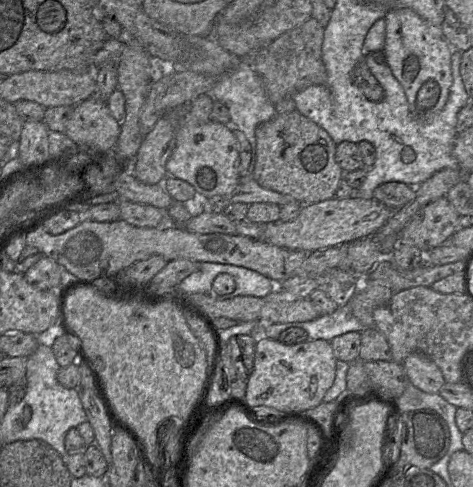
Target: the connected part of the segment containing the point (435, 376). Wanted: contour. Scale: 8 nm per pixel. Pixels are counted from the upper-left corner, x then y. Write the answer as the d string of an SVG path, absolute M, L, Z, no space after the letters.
M422 353L410 354L402 365L410 383L423 392L438 393L445 384L439 367Z

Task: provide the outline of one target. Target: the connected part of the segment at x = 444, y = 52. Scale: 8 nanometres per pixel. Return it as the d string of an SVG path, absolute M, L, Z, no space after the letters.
M389 8L384 18L386 37L382 53L385 61L404 89L411 114L417 119L431 119L445 106L449 97L453 83L453 48L441 29L426 22L410 8Z

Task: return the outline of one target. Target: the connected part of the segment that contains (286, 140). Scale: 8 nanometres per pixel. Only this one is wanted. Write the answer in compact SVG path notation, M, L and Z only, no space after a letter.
M297 110L277 113L255 129L256 163L252 177L263 188L291 196L302 205L335 197L344 171L335 160L337 145L329 134Z

